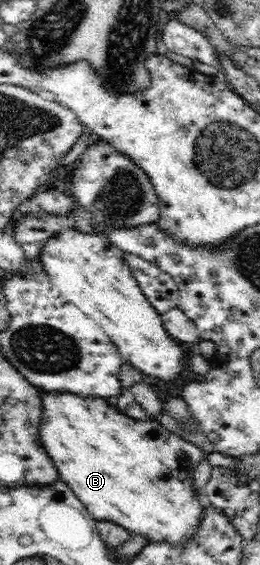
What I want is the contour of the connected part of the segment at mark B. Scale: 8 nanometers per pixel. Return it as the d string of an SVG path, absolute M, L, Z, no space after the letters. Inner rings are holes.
M39 389L39 393L42 398L43 408L43 423L41 423L41 429L39 429L39 438L41 438L41 444L47 451L47 454L51 456L53 463L57 466L59 472L59 478L73 490L73 493L85 504L89 513L95 520L112 521L121 527L124 527L127 531L136 532L139 535L144 535L149 542L156 541L157 543L170 543L171 545L181 545L181 543L187 543L191 539L191 535L199 529L201 525L201 519L203 519L203 507L205 506L205 498L197 495L195 488L193 488L193 472L199 465L199 462L203 458L207 458L207 462L213 467L226 467L232 470L238 470L238 460L233 456L228 456L219 452L207 453L200 447L197 447L192 441L180 438L176 433L170 432L163 424L157 419L149 421L141 421L133 419L124 414L116 405L110 405L105 398L97 397L85 397L77 396L75 393L51 393L50 391L44 391Z

